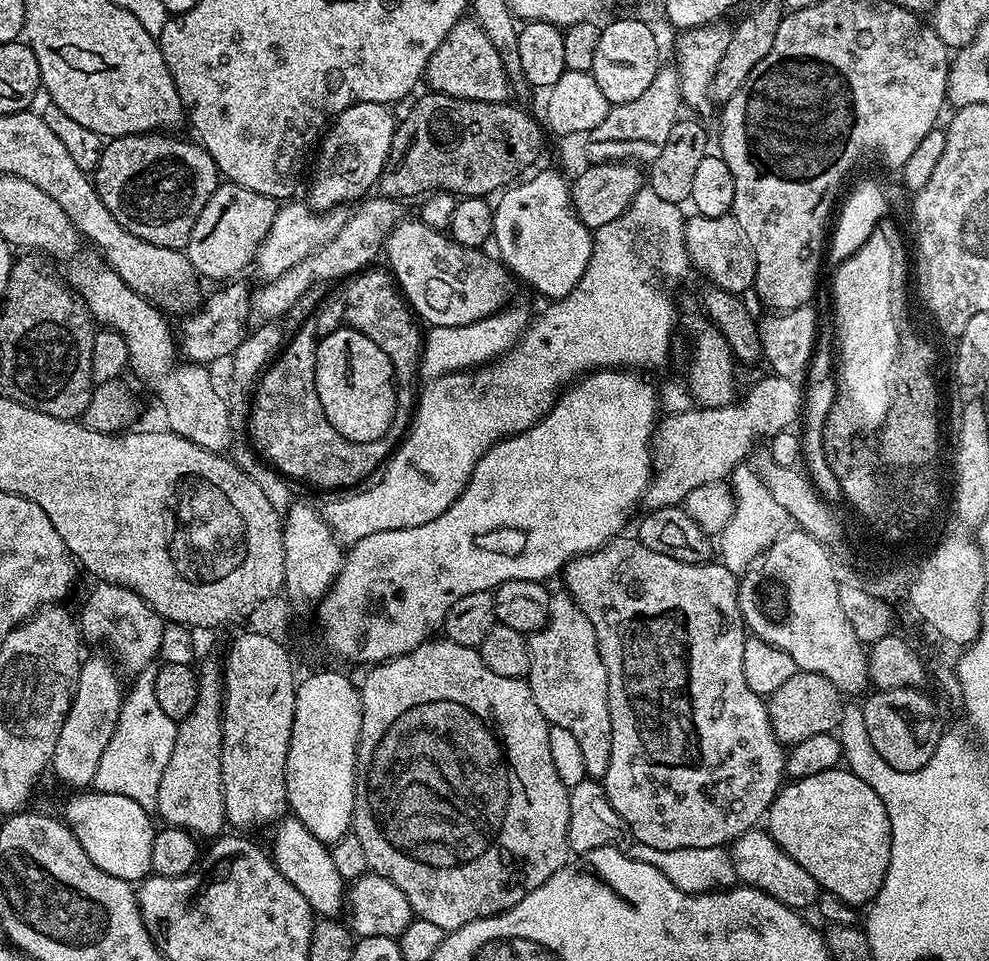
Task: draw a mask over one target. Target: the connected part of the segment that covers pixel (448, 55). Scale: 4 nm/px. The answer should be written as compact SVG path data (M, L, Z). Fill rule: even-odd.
M475 18L459 20L446 34L446 38L438 50L430 58L426 69L426 84L433 92L441 92L454 98L466 98L474 102L490 102L503 104L509 99L510 81L506 74L506 66L494 48L494 42L486 38L483 28Z

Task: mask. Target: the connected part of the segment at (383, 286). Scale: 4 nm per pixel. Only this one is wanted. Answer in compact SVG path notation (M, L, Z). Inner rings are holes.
M383 267L375 268L339 281L333 287L336 289L321 302L315 323L358 330L366 334L370 342L378 342L378 346L388 353L392 372L396 375L394 422L378 442L350 442L342 438L334 426L330 426L322 410L322 402L319 400L317 404L312 404L312 392L316 384L257 383L254 388L256 397L252 400L252 416L250 412L246 420L246 429L252 435L250 444L275 471L289 481L301 480L316 488L355 489L369 479L367 476L376 467L379 469L391 457L410 427L410 417L414 412L412 387L418 381L422 355L422 328L416 313L400 291L396 277Z

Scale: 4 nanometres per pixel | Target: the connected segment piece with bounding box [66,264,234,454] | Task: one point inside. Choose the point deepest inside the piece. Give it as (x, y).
(192, 404)

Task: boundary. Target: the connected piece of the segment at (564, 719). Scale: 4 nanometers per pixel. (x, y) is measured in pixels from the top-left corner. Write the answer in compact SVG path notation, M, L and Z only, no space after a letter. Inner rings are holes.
M567 591L555 593L550 602L548 621L543 628L527 637L530 670L526 677L538 710L551 726L570 730L582 750L586 774L603 781L610 770L610 706L608 705L608 667L602 662L598 638L590 618L574 602Z

